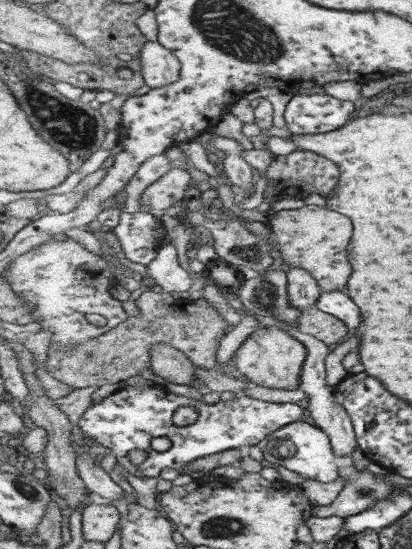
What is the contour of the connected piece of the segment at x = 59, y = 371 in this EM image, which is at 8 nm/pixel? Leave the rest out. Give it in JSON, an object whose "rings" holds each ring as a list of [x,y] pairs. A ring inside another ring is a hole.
{"rings":[[[157,288],[144,289],[135,302],[141,314],[130,316],[108,333],[64,353],[61,353],[58,346],[51,345],[47,362],[50,375],[73,389],[92,385],[102,387],[108,383],[121,384],[134,375],[140,375],[144,369],[151,368],[151,351],[157,343],[165,343],[187,353],[199,367],[217,369],[221,341],[231,331],[231,327],[215,308],[198,307],[188,298],[176,299],[172,293]]]}

